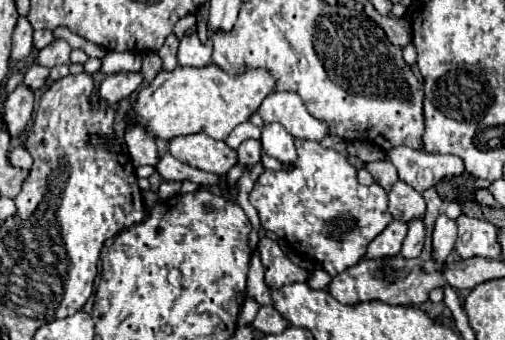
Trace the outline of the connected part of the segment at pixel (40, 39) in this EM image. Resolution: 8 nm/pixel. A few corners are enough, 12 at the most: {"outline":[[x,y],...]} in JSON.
{"outline":[[37,30],[33,44],[37,50],[49,46],[55,36],[51,30]]}

